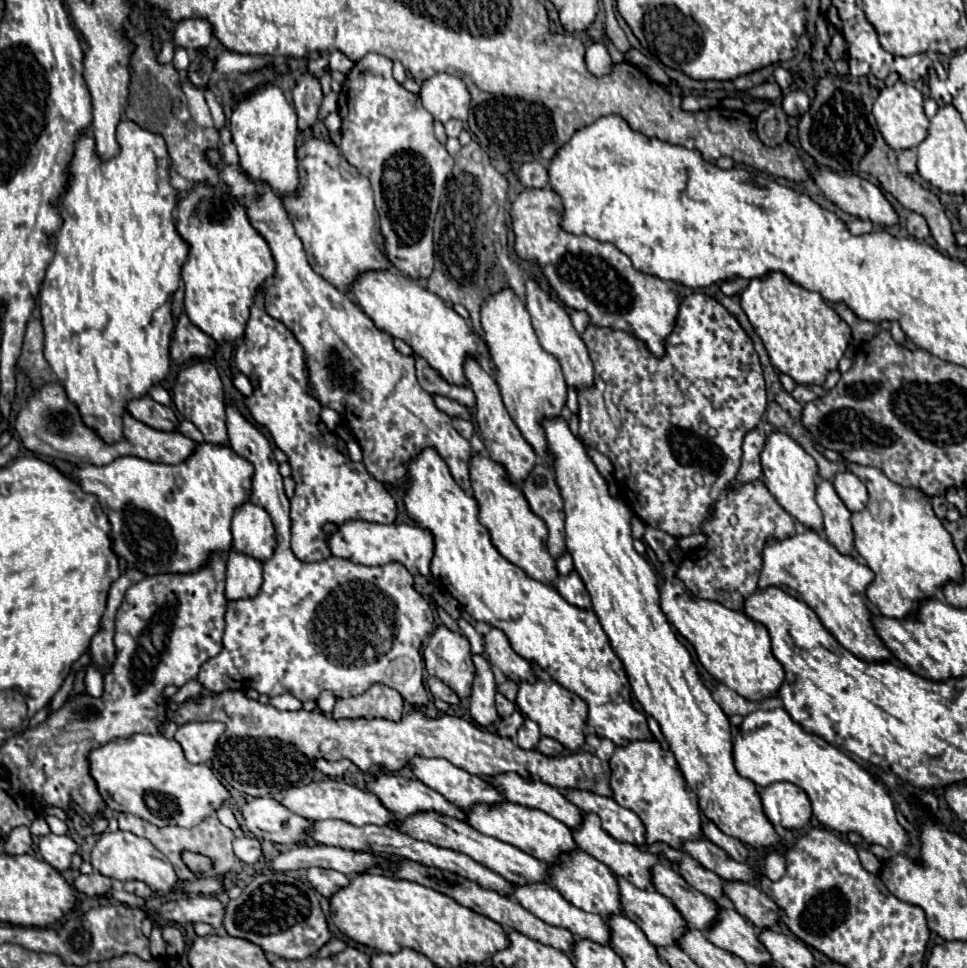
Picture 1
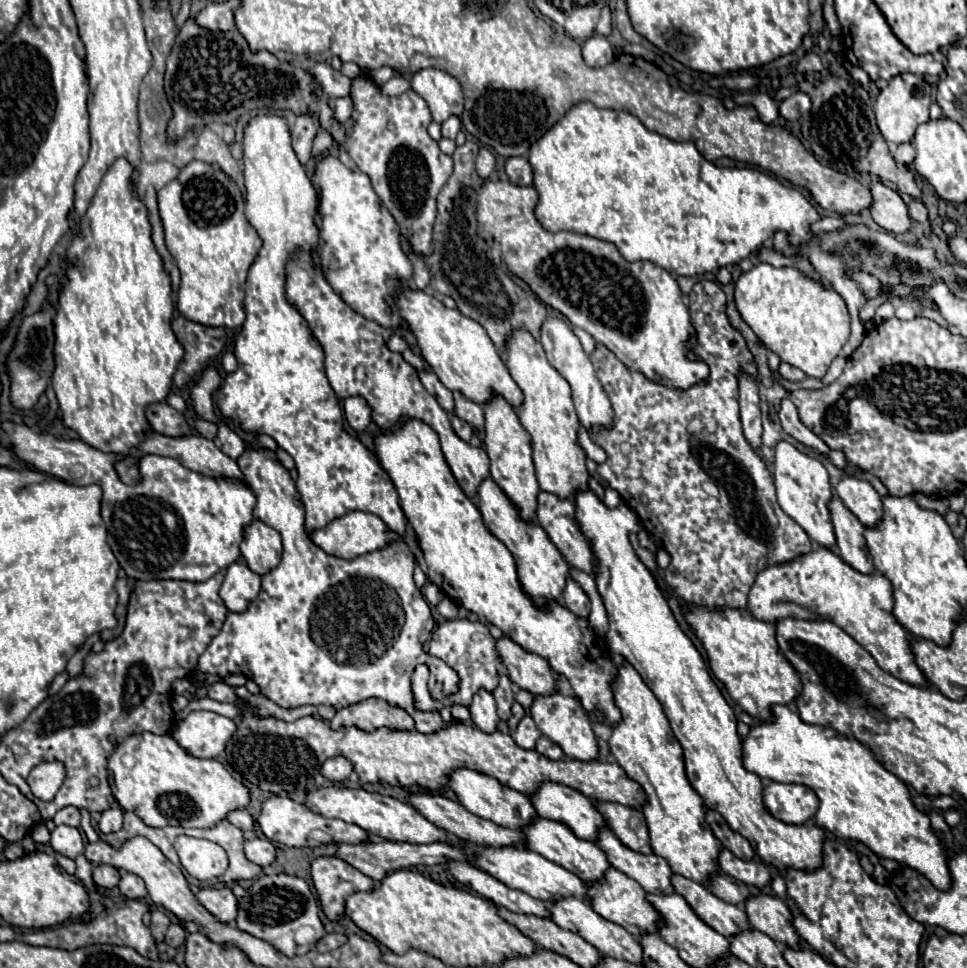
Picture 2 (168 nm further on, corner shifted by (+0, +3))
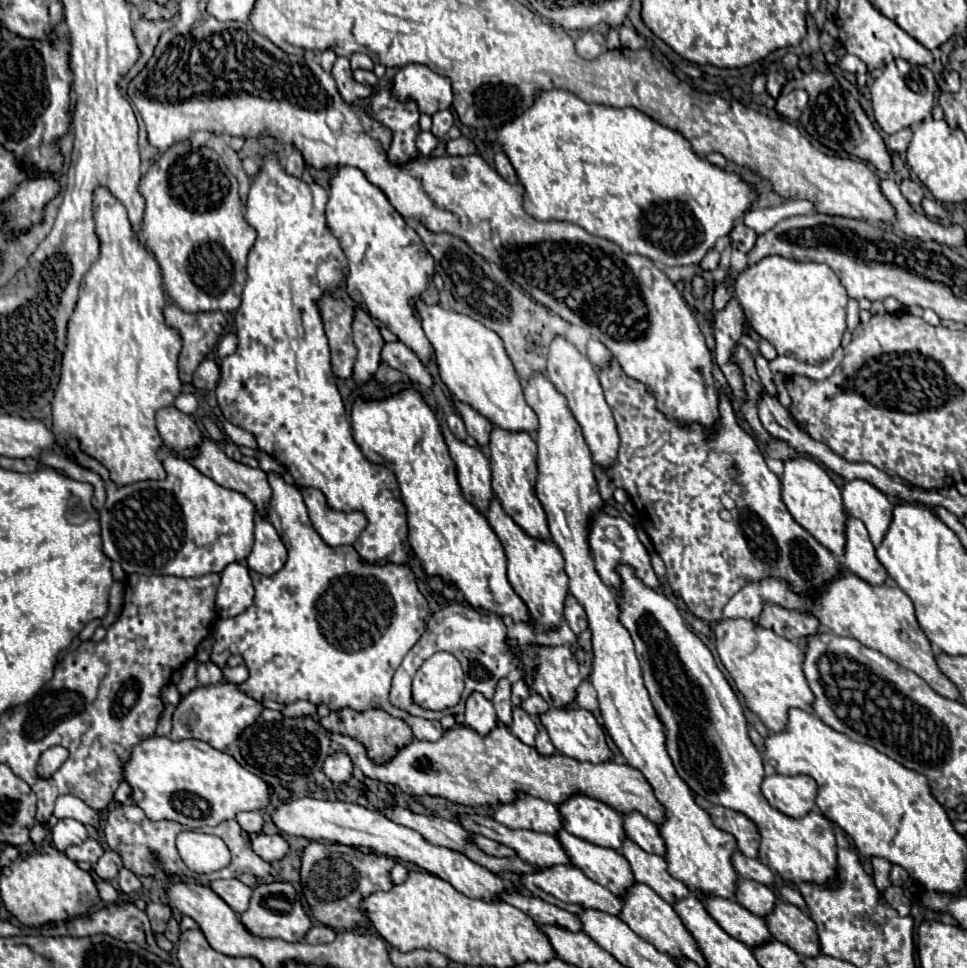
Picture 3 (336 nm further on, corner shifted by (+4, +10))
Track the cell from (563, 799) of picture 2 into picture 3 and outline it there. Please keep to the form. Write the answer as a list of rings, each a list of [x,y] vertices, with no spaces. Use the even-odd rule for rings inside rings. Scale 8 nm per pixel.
[[[584,793],[570,795],[564,803],[558,805],[558,813],[568,833],[594,845],[620,849],[626,837],[622,827],[622,815],[606,803],[592,799]]]

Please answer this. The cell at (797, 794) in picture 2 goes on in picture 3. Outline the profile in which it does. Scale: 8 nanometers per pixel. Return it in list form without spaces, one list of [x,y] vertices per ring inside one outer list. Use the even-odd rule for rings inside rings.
[[[770,775],[762,781],[762,795],[772,807],[788,817],[804,817],[812,811],[816,801],[816,781],[808,775]]]

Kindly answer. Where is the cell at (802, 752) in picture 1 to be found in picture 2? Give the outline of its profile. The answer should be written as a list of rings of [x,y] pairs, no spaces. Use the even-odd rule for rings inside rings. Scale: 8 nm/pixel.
[[[774,706],[772,712],[772,724],[758,722],[750,728],[744,740],[744,766],[760,778],[808,786],[820,798],[816,822],[822,828],[844,840],[860,840],[876,856],[892,858],[926,876],[936,888],[948,890],[948,854],[930,826],[930,816],[914,806],[908,786],[886,770],[864,742],[806,724],[788,706]]]

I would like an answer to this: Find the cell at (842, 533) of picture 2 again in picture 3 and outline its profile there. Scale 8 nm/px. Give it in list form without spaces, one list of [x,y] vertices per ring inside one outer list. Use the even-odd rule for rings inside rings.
[[[846,517],[846,547],[844,547],[844,565],[848,571],[856,573],[860,579],[880,585],[888,579],[886,569],[880,565],[880,561],[874,555],[874,545],[868,537],[868,531],[864,529],[864,523]]]

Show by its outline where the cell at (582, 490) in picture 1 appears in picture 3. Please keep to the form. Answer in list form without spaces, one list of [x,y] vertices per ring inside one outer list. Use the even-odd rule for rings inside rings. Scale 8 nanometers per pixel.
[[[622,563],[616,567],[616,573],[620,575],[620,623],[628,629],[634,645],[636,655],[642,665],[644,683],[650,693],[650,699],[654,703],[654,709],[660,717],[660,721],[666,727],[666,749],[668,755],[674,761],[674,767],[678,775],[688,783],[688,787],[696,793],[708,799],[710,803],[734,809],[742,815],[746,815],[760,833],[760,855],[758,859],[780,873],[782,879],[790,883],[810,881],[810,883],[826,883],[836,877],[836,835],[832,823],[820,815],[820,813],[808,813],[802,819],[788,817],[780,813],[778,809],[770,807],[766,797],[760,793],[760,783],[764,779],[764,767],[762,767],[762,755],[752,745],[746,729],[746,717],[742,711],[742,705],[724,679],[722,671],[716,667],[714,657],[710,649],[690,631],[690,627],[684,623],[684,619],[678,613],[678,607],[660,591],[650,589],[642,583],[642,579],[634,573],[634,567]]]

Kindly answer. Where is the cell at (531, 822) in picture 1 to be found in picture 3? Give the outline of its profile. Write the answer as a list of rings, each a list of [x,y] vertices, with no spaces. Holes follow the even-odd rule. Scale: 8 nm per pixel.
[[[560,829],[556,837],[566,851],[570,863],[578,867],[586,877],[612,891],[616,897],[620,897],[626,887],[634,883],[628,861],[616,849],[588,843],[580,837],[570,835],[566,829]]]

